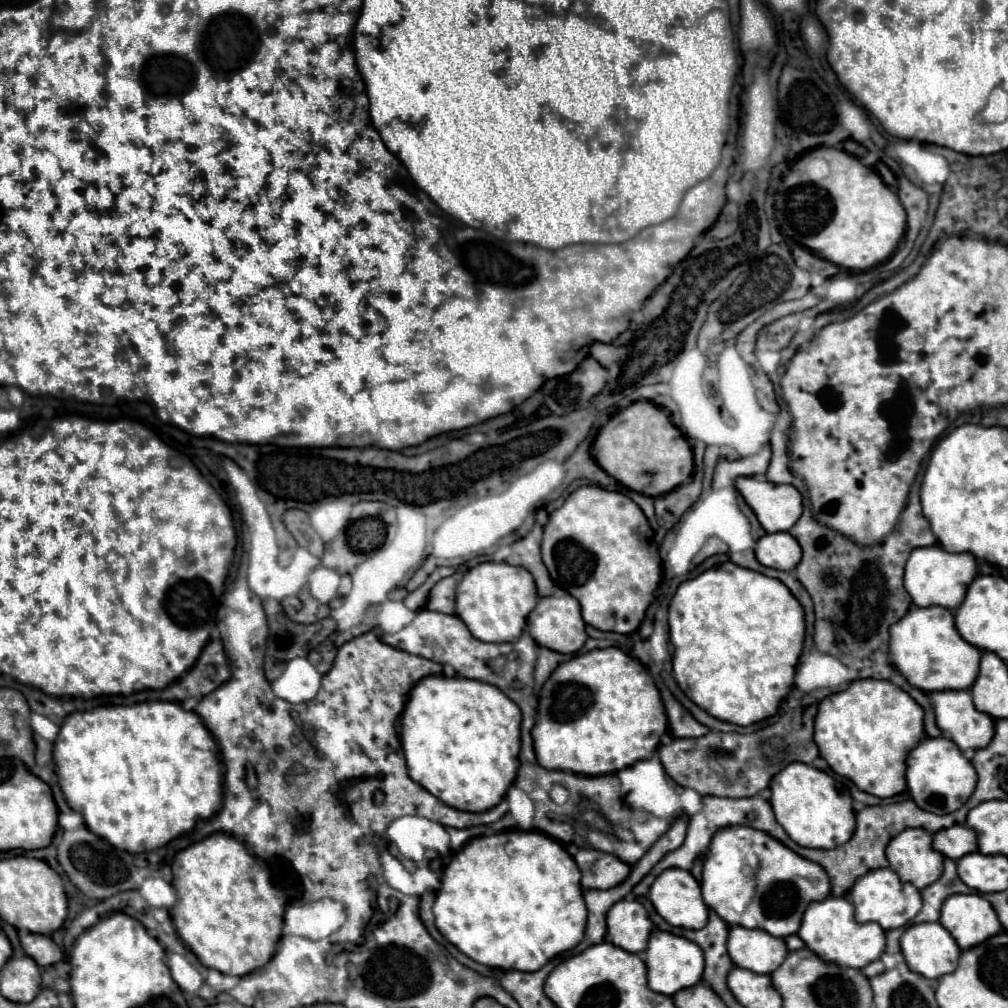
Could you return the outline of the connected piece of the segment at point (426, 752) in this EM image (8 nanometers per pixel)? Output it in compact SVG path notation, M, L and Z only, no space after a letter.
M427 676L415 684L401 714L401 744L407 758L409 776L451 808L483 812L497 806L513 784L519 768L521 710L497 686L469 678Z

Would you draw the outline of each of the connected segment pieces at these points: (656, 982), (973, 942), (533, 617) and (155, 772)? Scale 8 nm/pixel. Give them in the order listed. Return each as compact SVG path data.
M653 930L647 950L643 952L643 960L647 964L649 988L665 996L673 996L675 992L701 982L703 976L703 952L699 946L683 936L675 936L663 930Z
M953 894L947 898L939 922L959 942L961 950L977 946L1003 930L993 906L979 894Z
M565 594L561 598L555 598L555 596L541 598L539 604L535 606L535 610L527 616L527 628L525 630L531 634L531 638L539 646L555 650L559 654L575 654L575 652L579 652L583 648L583 644L587 640L585 622L581 618L581 606L569 594Z
M177 702L99 706L87 712L73 712L63 720L59 738L53 742L53 762L67 804L83 816L89 830L129 854L169 844L189 832L197 820L211 818L223 800L217 744L201 718L183 710Z

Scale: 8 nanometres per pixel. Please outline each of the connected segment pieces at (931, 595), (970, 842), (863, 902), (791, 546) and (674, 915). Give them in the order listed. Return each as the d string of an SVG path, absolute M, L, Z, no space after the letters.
M927 546L927 548L915 548L905 564L905 590L911 594L911 600L919 608L927 606L943 606L943 608L957 608L967 592L967 584L973 582L977 576L977 560L975 556L961 552L951 554L945 552L941 546Z
M955 824L947 830L939 830L933 836L933 846L945 858L959 860L969 852L977 852L977 838L975 832L963 824Z
M891 868L871 870L849 892L849 900L855 906L855 920L857 922L877 922L883 930L893 930L905 926L915 914L921 910L921 894L915 886L905 884Z
M789 532L765 534L755 546L757 560L775 570L793 570L801 560L801 546Z
M663 870L649 890L649 900L657 914L671 926L699 930L707 922L707 906L701 898L701 888L685 870Z

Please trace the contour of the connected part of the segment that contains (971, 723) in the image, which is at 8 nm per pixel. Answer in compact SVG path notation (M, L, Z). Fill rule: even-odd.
M955 690L955 692L935 692L931 694L933 700L933 710L935 710L935 720L937 728L951 736L951 740L961 748L961 750L979 750L985 748L993 734L995 734L995 720L989 714L983 714L975 710L971 692L969 690Z

